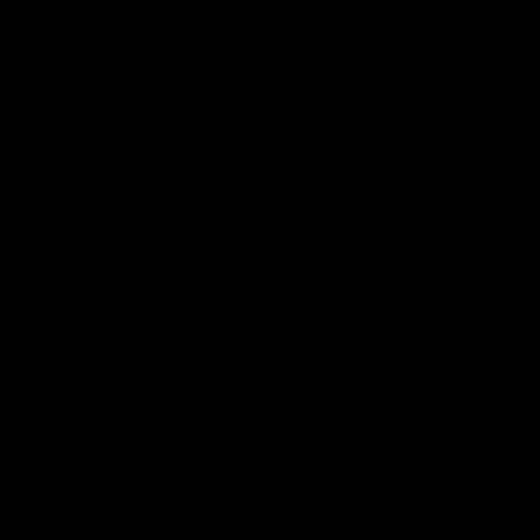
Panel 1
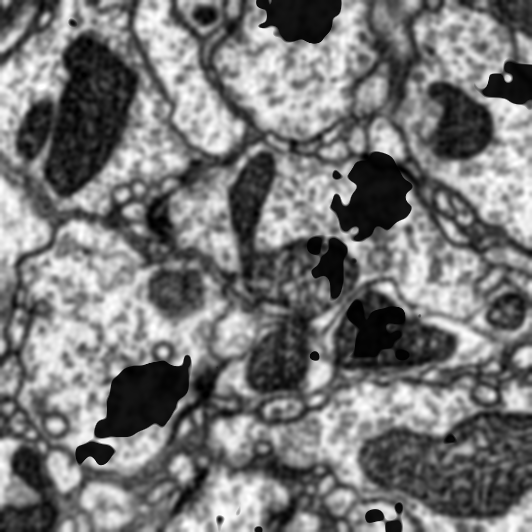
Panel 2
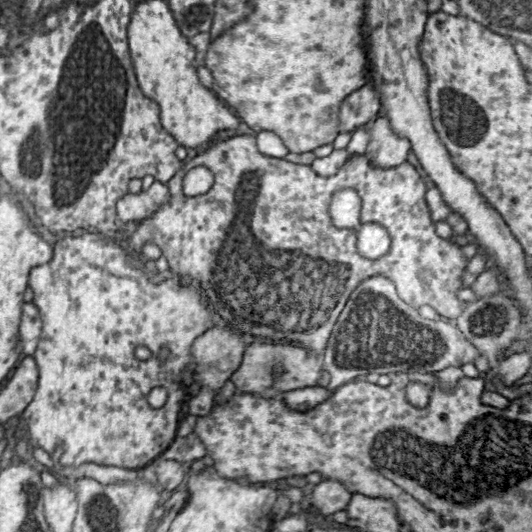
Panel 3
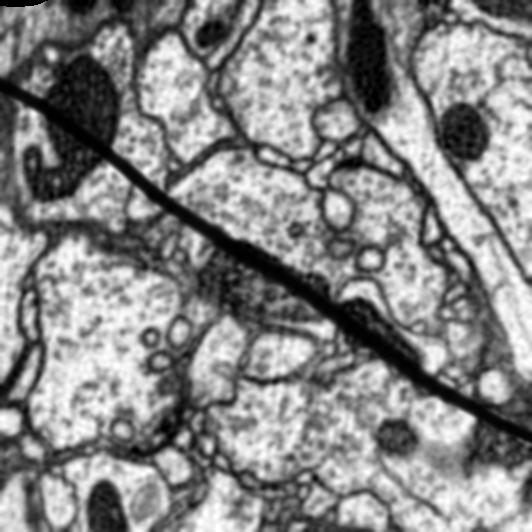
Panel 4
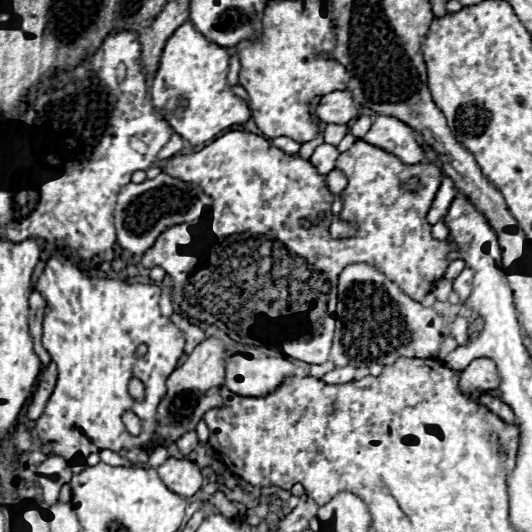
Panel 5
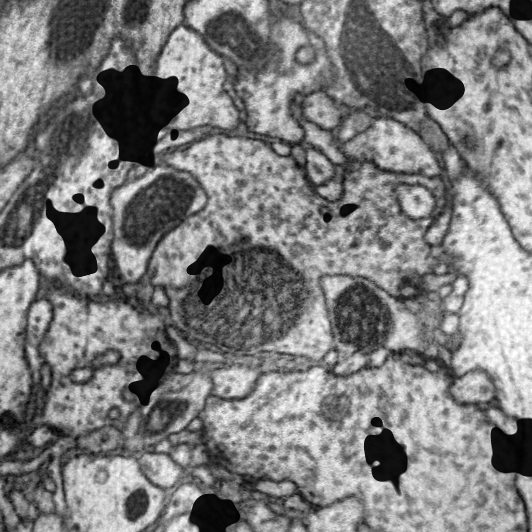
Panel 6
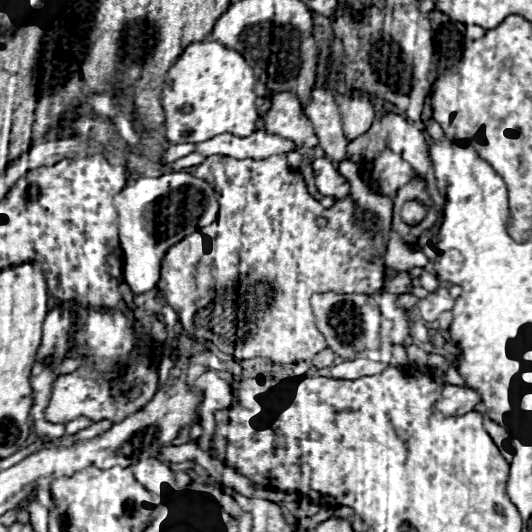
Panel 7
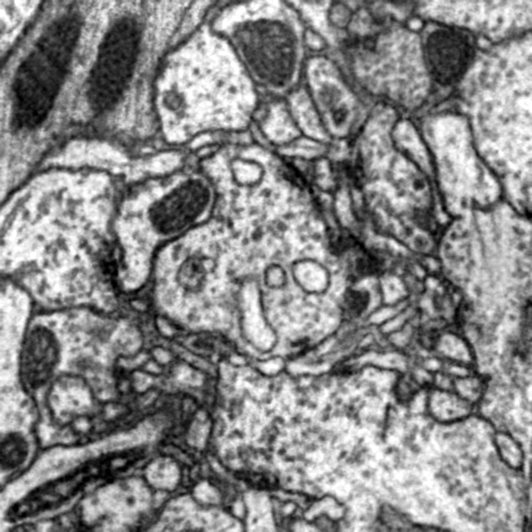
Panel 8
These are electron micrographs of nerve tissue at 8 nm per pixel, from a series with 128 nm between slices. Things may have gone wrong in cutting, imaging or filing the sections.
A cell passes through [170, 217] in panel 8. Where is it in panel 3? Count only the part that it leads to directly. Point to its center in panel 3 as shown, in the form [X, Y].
[137, 208]

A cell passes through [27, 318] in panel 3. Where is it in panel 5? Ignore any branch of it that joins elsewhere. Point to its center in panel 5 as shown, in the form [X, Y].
[37, 304]

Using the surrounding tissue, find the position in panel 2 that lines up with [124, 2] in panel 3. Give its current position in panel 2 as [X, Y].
[132, 8]

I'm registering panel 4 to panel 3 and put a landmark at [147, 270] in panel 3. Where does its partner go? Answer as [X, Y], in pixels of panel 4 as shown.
[159, 252]

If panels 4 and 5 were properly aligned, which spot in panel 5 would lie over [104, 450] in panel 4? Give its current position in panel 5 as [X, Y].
[113, 460]

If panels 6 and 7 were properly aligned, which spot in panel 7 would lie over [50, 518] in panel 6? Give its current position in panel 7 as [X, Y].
[33, 511]

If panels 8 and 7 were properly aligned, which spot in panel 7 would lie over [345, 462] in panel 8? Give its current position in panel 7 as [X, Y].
[356, 462]

